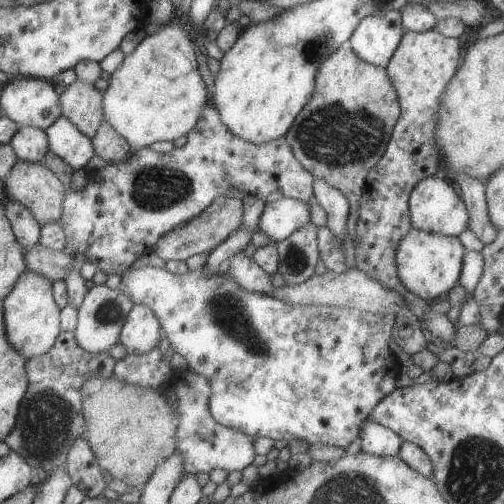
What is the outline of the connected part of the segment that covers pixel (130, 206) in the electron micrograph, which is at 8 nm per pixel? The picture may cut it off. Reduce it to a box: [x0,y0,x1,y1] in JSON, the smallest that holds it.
[59,103,314,276]

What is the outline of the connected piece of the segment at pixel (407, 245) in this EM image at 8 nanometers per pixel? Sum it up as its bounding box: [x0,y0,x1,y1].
[396,228,467,303]

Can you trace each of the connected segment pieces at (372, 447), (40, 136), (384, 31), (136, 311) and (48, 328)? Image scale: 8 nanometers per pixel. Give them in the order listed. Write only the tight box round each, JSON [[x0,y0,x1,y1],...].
[[358,421,403,457],[9,126,50,163],[348,10,403,68],[119,303,160,354],[4,270,60,360]]

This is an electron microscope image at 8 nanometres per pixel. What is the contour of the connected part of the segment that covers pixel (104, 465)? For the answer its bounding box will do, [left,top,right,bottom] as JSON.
[80,374,179,488]

